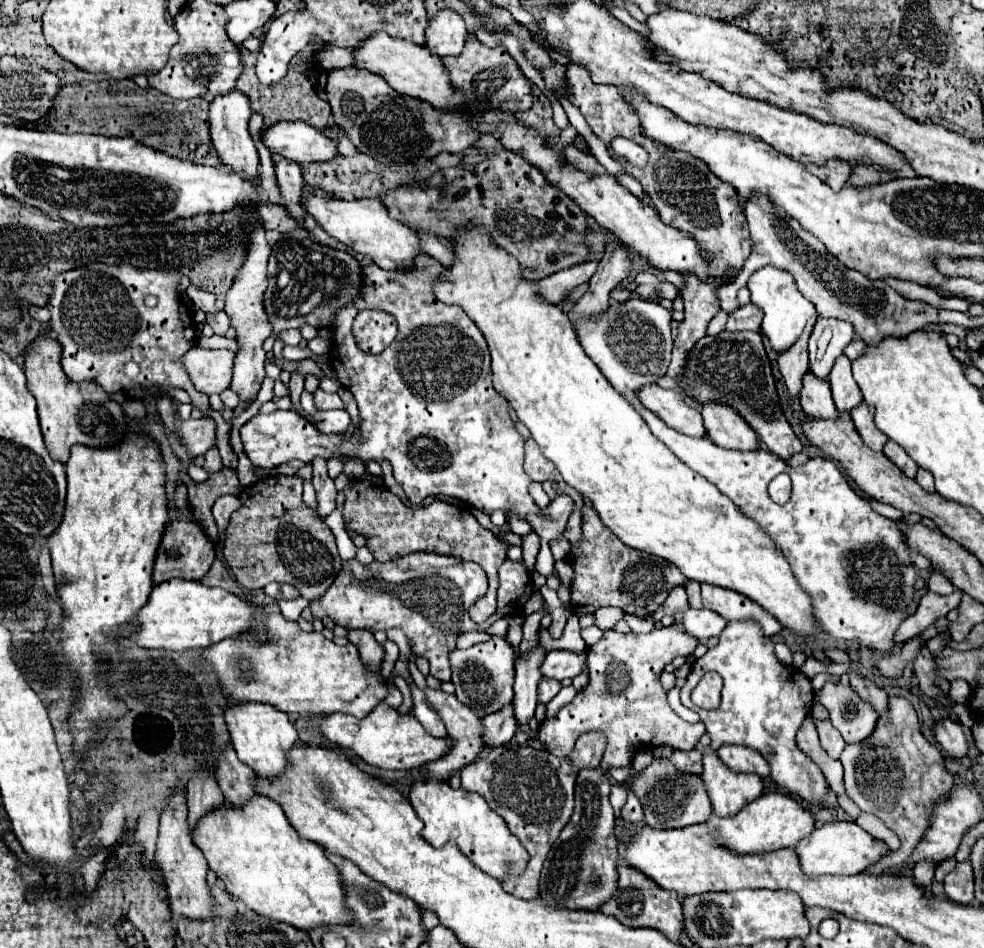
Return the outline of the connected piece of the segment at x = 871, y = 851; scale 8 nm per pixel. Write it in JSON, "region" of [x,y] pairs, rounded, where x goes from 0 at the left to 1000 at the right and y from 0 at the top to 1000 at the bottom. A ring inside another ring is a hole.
{"region":[[[846,866],[846,868],[837,868],[835,872],[827,874],[827,879],[811,887],[807,898],[811,902],[815,921],[819,921],[821,925],[825,923],[870,923],[882,912],[890,910],[894,902],[898,902],[900,891],[896,891],[896,887],[888,885],[884,879],[874,874],[868,866]]]}

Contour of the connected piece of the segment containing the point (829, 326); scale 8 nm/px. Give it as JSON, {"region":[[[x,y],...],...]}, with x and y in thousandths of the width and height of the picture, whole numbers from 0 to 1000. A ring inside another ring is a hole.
{"region":[[[831,334],[827,349],[821,360],[823,372],[823,391],[831,400],[839,400],[850,377],[856,374],[858,366],[870,358],[870,351],[864,341],[854,336],[835,336]]]}

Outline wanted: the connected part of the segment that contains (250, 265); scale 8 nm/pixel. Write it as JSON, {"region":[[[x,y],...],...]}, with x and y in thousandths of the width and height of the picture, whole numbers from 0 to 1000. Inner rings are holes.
{"region":[[[262,225],[250,227],[250,233],[256,242],[256,246],[254,246],[256,250],[252,250],[254,252],[254,263],[252,263],[252,269],[250,269],[250,275],[248,275],[246,284],[242,286],[242,290],[238,294],[238,301],[234,303],[234,307],[230,311],[230,324],[228,324],[228,328],[236,336],[236,345],[242,351],[244,370],[240,372],[240,379],[238,379],[236,410],[244,417],[244,423],[258,421],[262,410],[264,410],[264,404],[268,400],[268,381],[270,381],[270,372],[266,368],[266,362],[276,351],[276,343],[272,341],[272,334],[270,334],[268,324],[266,324],[266,311],[268,311],[268,305],[272,301],[270,277],[272,277],[274,261],[272,261],[272,254],[268,250],[268,239],[266,239],[264,227]]]}

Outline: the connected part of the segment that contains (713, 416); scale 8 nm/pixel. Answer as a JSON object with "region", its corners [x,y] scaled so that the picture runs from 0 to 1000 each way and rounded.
{"region":[[[720,425],[713,429],[715,450],[724,467],[736,474],[750,474],[750,476],[770,476],[772,467],[768,457],[760,453],[760,446],[754,440],[736,427]]]}

